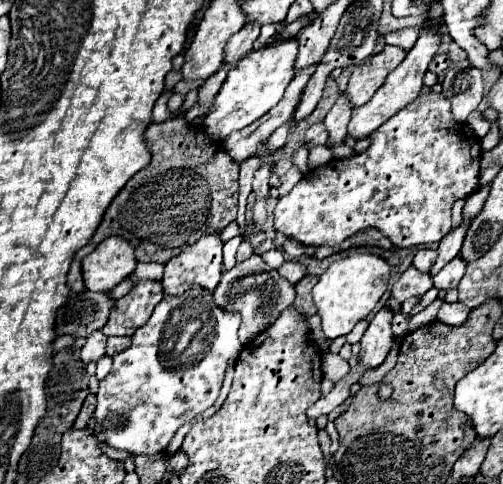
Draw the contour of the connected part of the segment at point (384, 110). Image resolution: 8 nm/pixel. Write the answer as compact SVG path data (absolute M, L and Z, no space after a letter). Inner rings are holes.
M429 26L429 28L423 28L421 30L419 40L407 52L407 58L387 76L385 84L373 94L373 98L367 104L363 104L363 106L353 108L353 114L351 114L351 120L349 120L349 128L347 128L349 130L347 134L351 138L363 140L363 138L371 136L385 120L389 120L391 116L395 116L401 108L405 108L407 104L411 104L419 96L419 92L423 88L423 82L421 82L423 80L423 74L425 74L425 70L427 70L433 54L439 50L439 42L441 40L439 40L439 32L435 30L435 26Z

